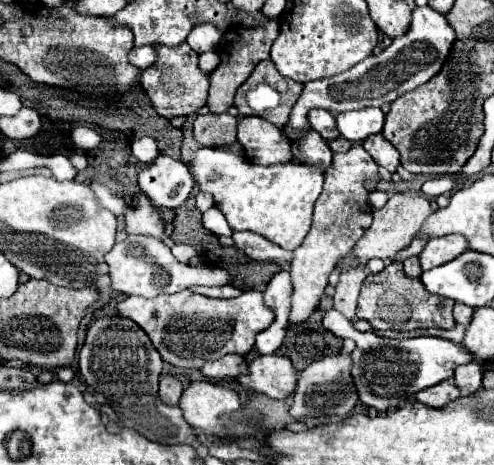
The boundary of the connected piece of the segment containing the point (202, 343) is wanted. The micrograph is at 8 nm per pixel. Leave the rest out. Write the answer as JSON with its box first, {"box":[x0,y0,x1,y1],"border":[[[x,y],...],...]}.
{"box":[118,290,272,368],"border":[[[190,290],[152,300],[128,296],[118,304],[120,316],[134,320],[152,340],[162,360],[176,368],[202,368],[204,362],[226,354],[246,354],[254,346],[256,334],[272,324],[272,310],[264,304],[260,290],[246,290],[232,300],[214,300]]]}

